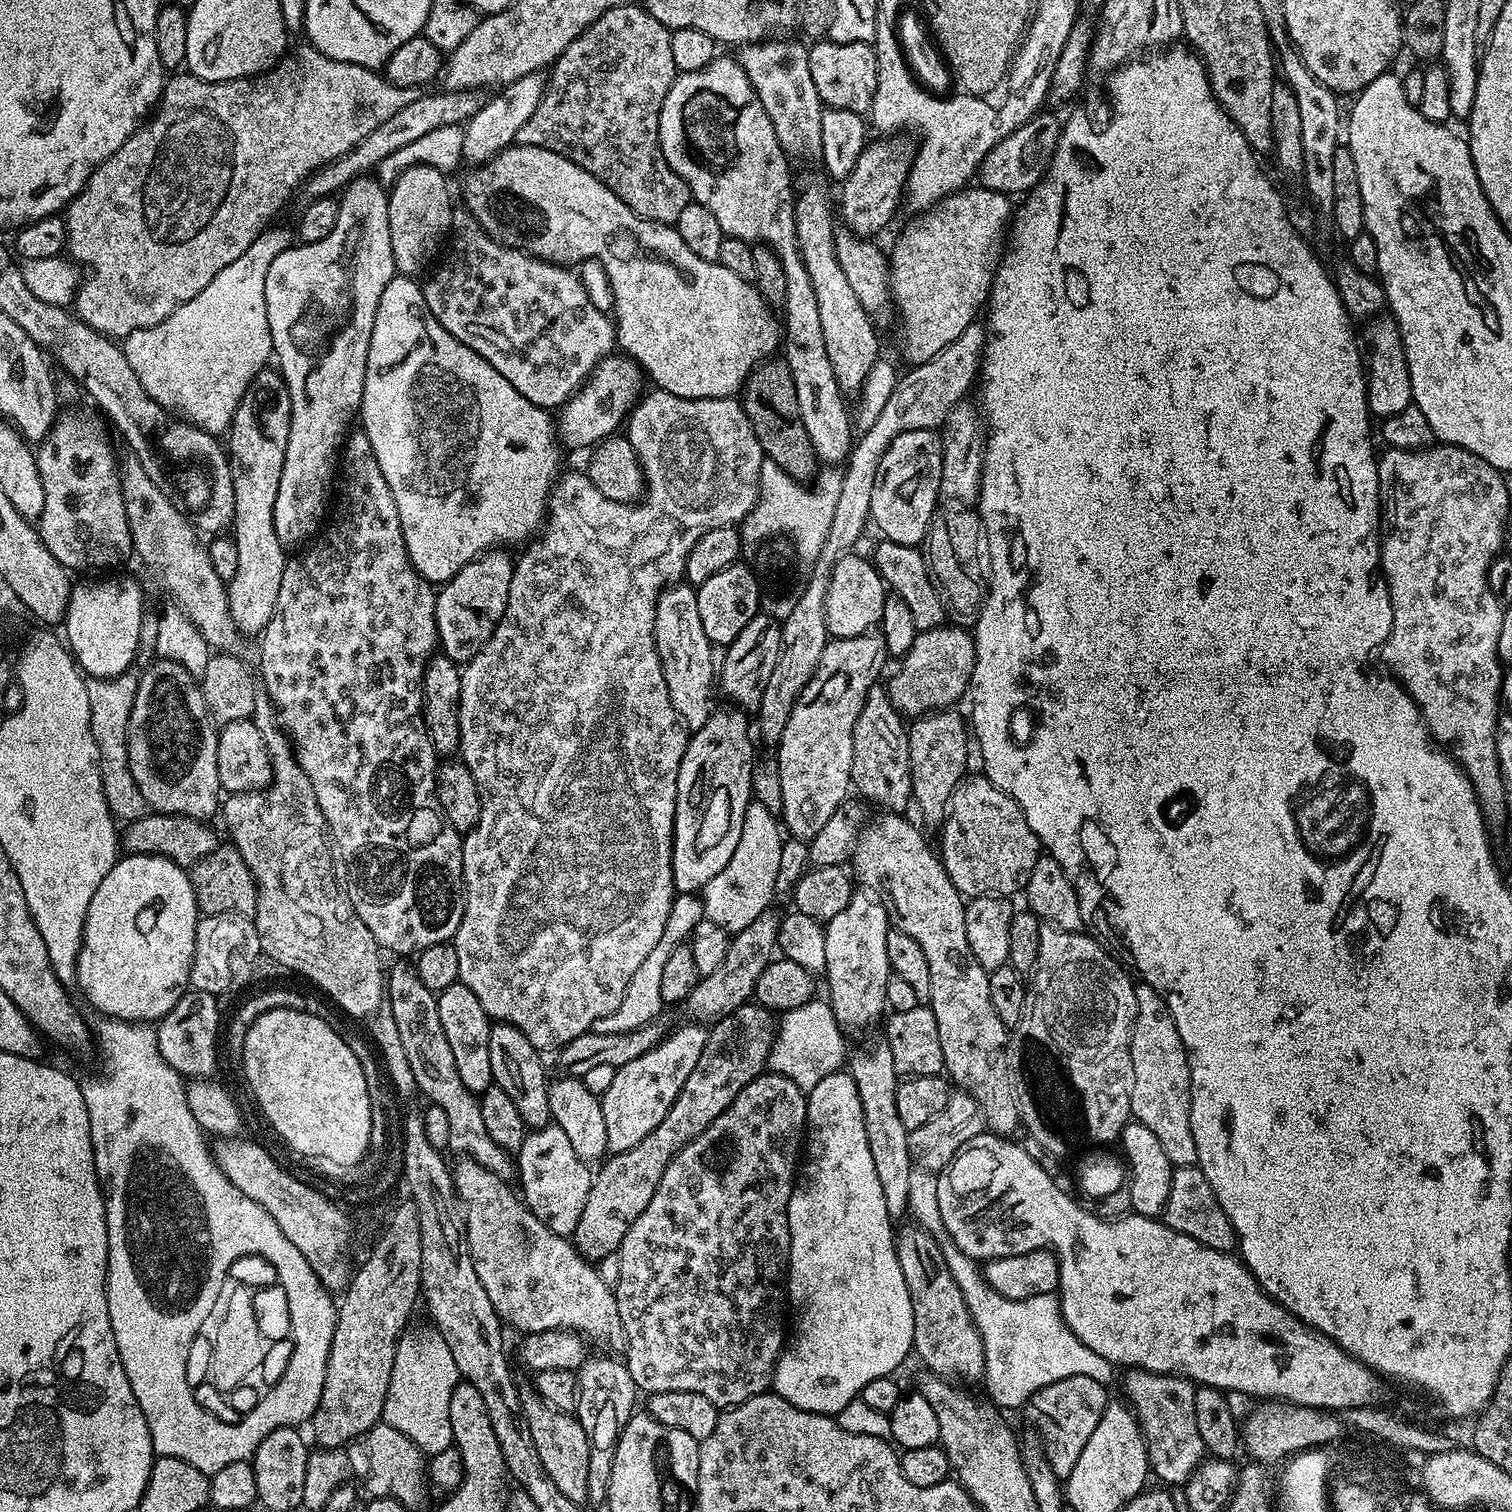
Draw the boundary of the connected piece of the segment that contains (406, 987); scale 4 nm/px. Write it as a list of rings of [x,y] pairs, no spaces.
[[[400,962],[387,969],[386,972],[386,1004],[390,1009],[390,1014],[398,1026],[398,1036],[402,1038],[402,1046],[406,1050],[406,1062],[410,1062],[410,1074],[414,1074],[414,1082],[419,1095],[425,1096],[425,1101],[434,1106],[442,1106],[446,1113],[446,1119],[450,1122],[450,1142],[448,1148],[463,1154],[469,1160],[478,1161],[488,1172],[493,1172],[495,1176],[508,1178],[513,1175],[514,1164],[509,1153],[495,1145],[490,1139],[490,1134],[486,1134],[486,1125],[482,1122],[482,1110],[477,1093],[466,1090],[466,1085],[462,1083],[462,1077],[458,1075],[458,1066],[454,1062],[454,1053],[450,1051],[450,1042],[446,1042],[446,1033],[442,1030],[442,1022],[438,1018],[437,993],[426,990],[426,985],[422,983],[422,978],[418,978],[415,967],[408,962]]]

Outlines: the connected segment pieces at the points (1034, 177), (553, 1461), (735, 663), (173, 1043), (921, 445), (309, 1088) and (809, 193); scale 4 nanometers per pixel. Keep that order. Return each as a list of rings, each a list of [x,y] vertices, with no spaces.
[[[1041,111],[1022,126],[1018,126],[1002,142],[998,142],[986,158],[982,158],[978,173],[978,184],[981,188],[989,188],[995,192],[1013,194],[1021,192],[1027,194],[1035,188],[1036,184],[1044,177],[1044,171],[1054,158],[1054,150],[1058,146],[1058,138],[1062,124],[1058,119],[1048,113]]]
[[[532,1390],[523,1397],[526,1422],[530,1422],[530,1434],[534,1437],[534,1450],[542,1462],[542,1470],[558,1486],[558,1490],[578,1505],[588,1499],[586,1478],[590,1475],[590,1442],[586,1430],[582,1430],[579,1420],[570,1412],[559,1412],[551,1408],[536,1391]]]
[[[758,614],[746,622],[746,630],[734,638],[734,642],[727,645],[724,665],[718,668],[718,688],[725,692],[732,700],[737,700],[739,707],[745,713],[757,711],[762,702],[762,690],[766,682],[770,682],[770,674],[780,657],[780,629],[781,621],[775,616]]]
[[[195,990],[185,991],[182,998],[178,998],[178,1002],[174,1006],[174,1010],[170,1010],[158,1021],[156,1028],[156,1041],[158,1042],[158,1050],[162,1054],[162,1058],[167,1064],[179,1072],[184,1078],[208,1078],[213,1075],[212,1072],[216,1068],[216,1048],[218,1052],[218,1041],[222,1036],[222,1020],[220,1024],[220,1008],[217,997],[198,992]]]
[[[910,430],[906,434],[898,434],[894,442],[882,454],[878,462],[876,477],[870,494],[870,520],[873,525],[880,527],[879,535],[885,540],[902,542],[920,546],[924,543],[924,537],[928,535],[928,526],[932,523],[932,517],[937,511],[936,496],[940,492],[940,469],[935,459],[928,460],[928,455],[935,453],[938,448],[938,436],[933,430]]]
[[[279,1008],[278,1010],[270,1010],[266,1014],[262,1014],[262,1018],[258,1018],[258,1022],[254,1022],[249,1026],[248,1033],[244,1039],[244,1055],[242,1057],[244,1063],[244,1076],[248,1079],[248,1088],[252,1091],[252,1096],[256,1099],[258,1107],[264,1111],[264,1116],[268,1119],[268,1124],[293,1148],[301,1157],[306,1155],[318,1155],[323,1158],[330,1158],[331,1162],[339,1166],[345,1164],[359,1165],[362,1159],[368,1153],[368,1143],[370,1142],[371,1128],[371,1102],[369,1091],[367,1090],[366,1077],[362,1072],[362,1064],[355,1057],[355,1052],[343,1041],[341,1033],[331,1027],[327,1023],[323,1015],[315,1016],[302,1010],[292,1010]]]
[[[812,184],[809,188],[804,188],[795,193],[794,196],[794,215],[796,217],[796,245],[800,247],[800,256],[804,259],[804,265],[806,270],[810,274],[810,286],[814,286],[814,298],[818,298],[818,319],[822,322],[822,342],[826,344],[826,358],[830,358],[830,366],[834,369],[834,378],[838,382],[841,393],[852,394],[859,393],[860,387],[870,372],[872,365],[877,362],[878,357],[881,355],[880,352],[880,340],[876,337],[876,328],[872,325],[873,317],[864,309],[862,302],[858,302],[858,294],[854,294],[853,288],[850,286],[850,281],[846,278],[846,274],[842,274],[842,266],[838,266],[838,258],[836,257],[836,244],[835,244],[835,233],[834,227],[832,228],[832,216],[834,220],[834,214],[830,212],[828,206],[828,196],[819,188],[818,185]]]

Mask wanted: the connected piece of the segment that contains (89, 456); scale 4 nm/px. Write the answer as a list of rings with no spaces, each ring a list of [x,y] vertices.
[[[61,411],[52,429],[35,449],[38,474],[42,478],[44,501],[38,521],[40,540],[63,568],[84,572],[87,568],[116,568],[133,555],[132,535],[120,485],[120,464],[106,433],[96,420],[80,412]]]

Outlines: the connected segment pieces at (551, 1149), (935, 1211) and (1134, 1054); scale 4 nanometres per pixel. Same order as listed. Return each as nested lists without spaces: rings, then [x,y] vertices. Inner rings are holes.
[[[549,1122],[544,1128],[531,1129],[525,1135],[514,1164],[518,1169],[518,1176],[520,1172],[519,1191],[522,1193],[522,1199],[536,1215],[538,1222],[542,1222],[554,1234],[565,1238],[571,1237],[578,1226],[578,1218],[582,1218],[582,1210],[586,1210],[586,1198],[590,1198],[594,1172],[585,1160],[578,1158],[578,1154],[574,1154],[574,1146],[570,1146],[570,1138],[566,1138],[562,1126]]]
[[[913,1167],[908,1212],[911,1219],[925,1228],[934,1242],[938,1242],[938,1250],[942,1250],[942,1258],[946,1258],[946,1266],[950,1274],[954,1274],[954,1282],[958,1282],[962,1298],[966,1298],[970,1318],[974,1318],[974,1326],[978,1326],[984,1347],[983,1379],[988,1380],[990,1400],[997,1409],[1023,1409],[1027,1400],[1042,1390],[1042,1386],[1050,1386],[1050,1382],[1058,1382],[1062,1378],[1089,1376],[1099,1384],[1109,1383],[1114,1365],[1102,1358],[1102,1354],[1094,1354],[1094,1350],[1090,1350],[1090,1346],[1082,1343],[1070,1326],[1066,1326],[1061,1301],[1055,1295],[1025,1300],[1004,1298],[984,1281],[981,1265],[954,1246],[954,1238],[950,1238],[946,1222],[942,1222],[942,1209],[938,1207],[937,1173]]]
[[[1143,982],[1136,984],[1136,1021],[1132,1027],[1130,1058],[1134,1062],[1131,1119],[1137,1124],[1146,1126],[1146,1130],[1154,1133],[1154,1138],[1158,1138],[1162,1150],[1166,1150],[1166,1158],[1170,1158],[1172,1165],[1177,1168],[1195,1165],[1198,1158],[1198,1146],[1194,1146],[1194,1134],[1190,1134],[1192,1083],[1190,1082],[1188,1055],[1182,1038],[1178,1038],[1178,1026],[1174,1026],[1174,1018],[1166,1002],[1150,985]]]

